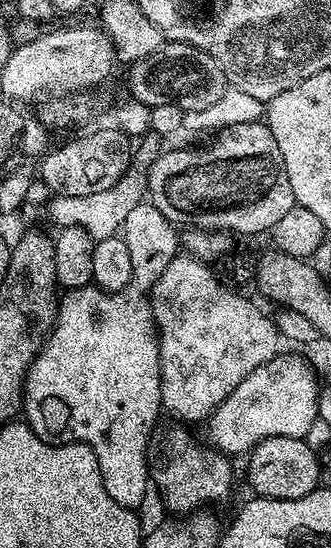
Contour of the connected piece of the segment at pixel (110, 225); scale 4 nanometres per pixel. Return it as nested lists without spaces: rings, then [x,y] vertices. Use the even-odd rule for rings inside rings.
[[[132,158],[131,164],[121,179],[113,187],[84,197],[52,196],[45,205],[45,210],[56,228],[81,227],[96,241],[108,238],[124,226],[129,213],[136,205],[146,202],[149,192],[149,164],[145,159]]]

